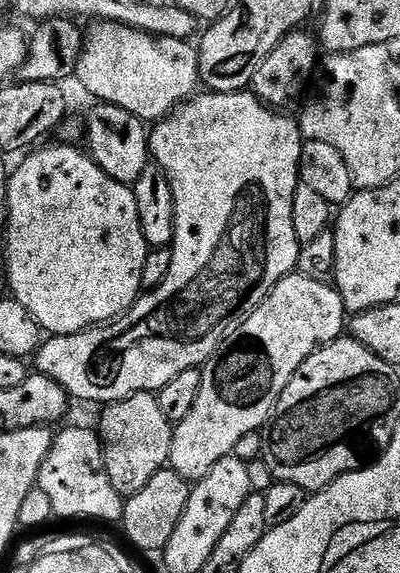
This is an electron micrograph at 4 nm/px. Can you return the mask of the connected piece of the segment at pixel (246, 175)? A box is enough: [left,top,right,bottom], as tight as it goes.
[35,90,303,406]

